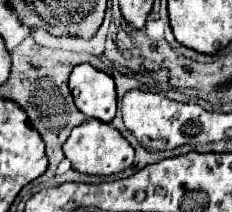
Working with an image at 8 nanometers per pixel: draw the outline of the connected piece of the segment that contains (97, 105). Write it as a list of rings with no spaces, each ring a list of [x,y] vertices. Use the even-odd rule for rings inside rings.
[[[89,64],[75,66],[69,76],[69,90],[73,94],[75,106],[87,118],[99,122],[111,122],[115,118],[117,94],[113,78]]]

